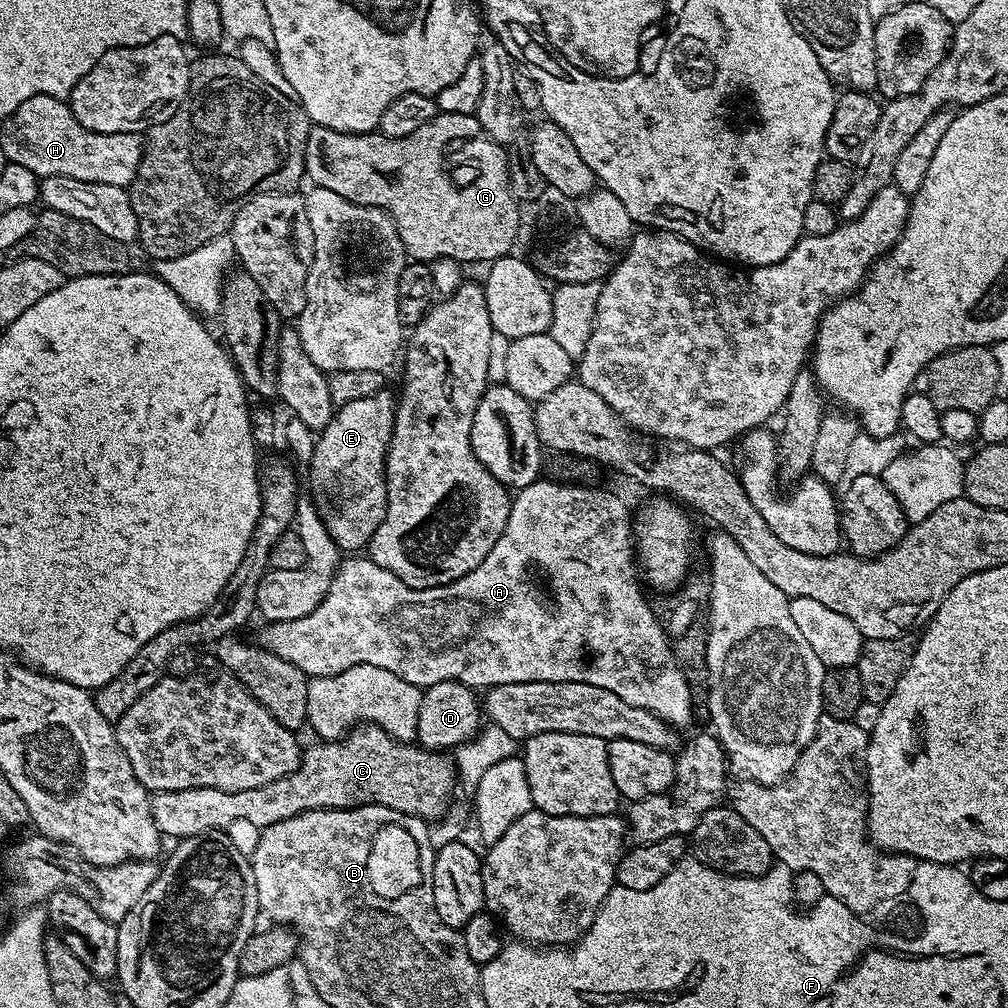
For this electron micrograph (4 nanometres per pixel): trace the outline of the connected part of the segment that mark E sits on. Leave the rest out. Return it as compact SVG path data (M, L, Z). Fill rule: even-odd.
M385 390L378 394L370 394L370 398L362 398L355 402L346 402L346 406L336 408L332 413L332 421L316 436L316 445L312 451L310 467L312 467L312 489L310 495L320 513L320 521L326 526L330 538L338 545L341 553L360 554L367 549L374 538L374 530L382 526L382 518L386 514L386 458L390 438L394 430L397 397Z

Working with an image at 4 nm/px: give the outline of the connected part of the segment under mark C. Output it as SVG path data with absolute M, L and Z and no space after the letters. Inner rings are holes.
M371 722L351 729L343 738L331 742L316 742L313 748L303 749L300 764L288 776L278 778L266 786L254 790L214 790L213 788L191 788L158 792L151 797L152 817L161 837L203 836L217 830L228 830L231 824L253 824L256 830L294 818L309 808L338 808L345 802L381 804L390 810L398 810L407 816L416 816L425 822L439 821L449 811L452 791L458 787L457 769L451 755L443 751L432 751L416 742L396 740L389 732Z

